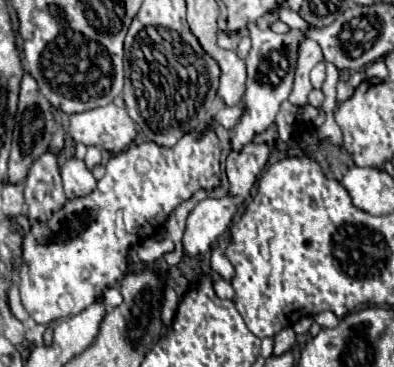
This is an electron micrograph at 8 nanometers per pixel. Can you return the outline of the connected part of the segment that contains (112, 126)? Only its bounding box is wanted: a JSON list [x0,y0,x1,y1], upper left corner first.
[69,104,137,152]

